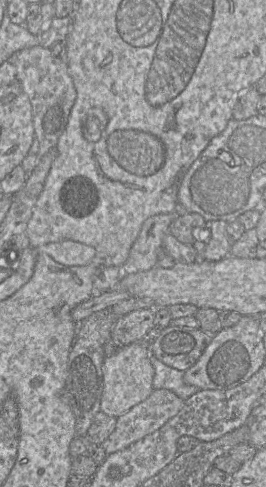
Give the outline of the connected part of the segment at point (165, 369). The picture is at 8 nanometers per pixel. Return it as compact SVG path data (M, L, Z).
M150 352L149 359L155 371L153 377L154 390L170 390L183 401L199 391L196 386L184 382L184 371L165 365Z

